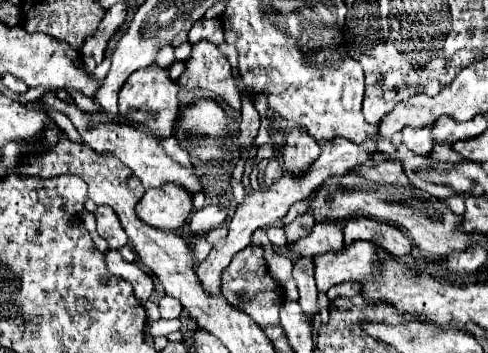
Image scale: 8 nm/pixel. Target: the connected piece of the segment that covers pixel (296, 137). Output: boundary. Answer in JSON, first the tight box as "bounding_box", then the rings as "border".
{"bounding_box":[282,129,320,171],"border":[[[292,129],[288,133],[288,145],[282,149],[282,153],[286,169],[302,171],[320,155],[320,145],[302,129]]]}

